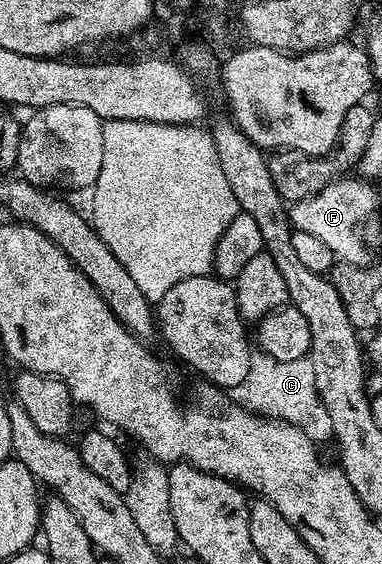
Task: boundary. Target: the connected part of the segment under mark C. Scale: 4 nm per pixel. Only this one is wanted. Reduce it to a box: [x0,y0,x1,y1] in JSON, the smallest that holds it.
[229,352,333,445]

